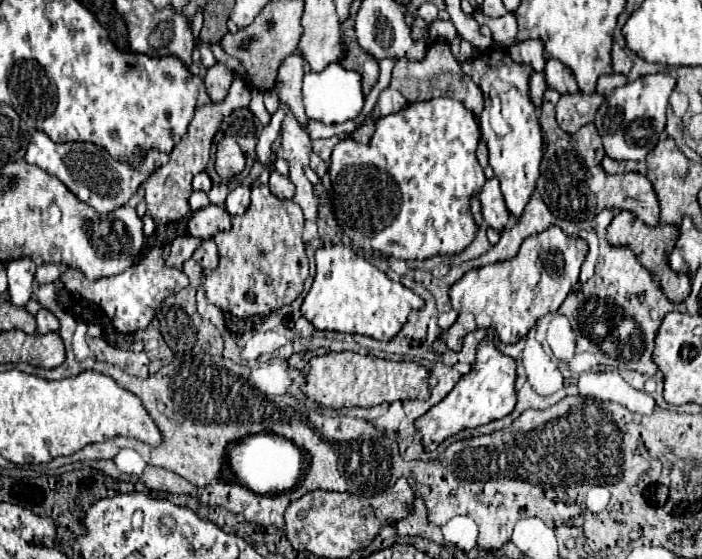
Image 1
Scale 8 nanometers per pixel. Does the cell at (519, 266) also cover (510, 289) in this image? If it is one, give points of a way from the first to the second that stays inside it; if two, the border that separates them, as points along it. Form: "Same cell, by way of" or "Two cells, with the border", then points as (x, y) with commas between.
Same cell, by way of (515, 279)

